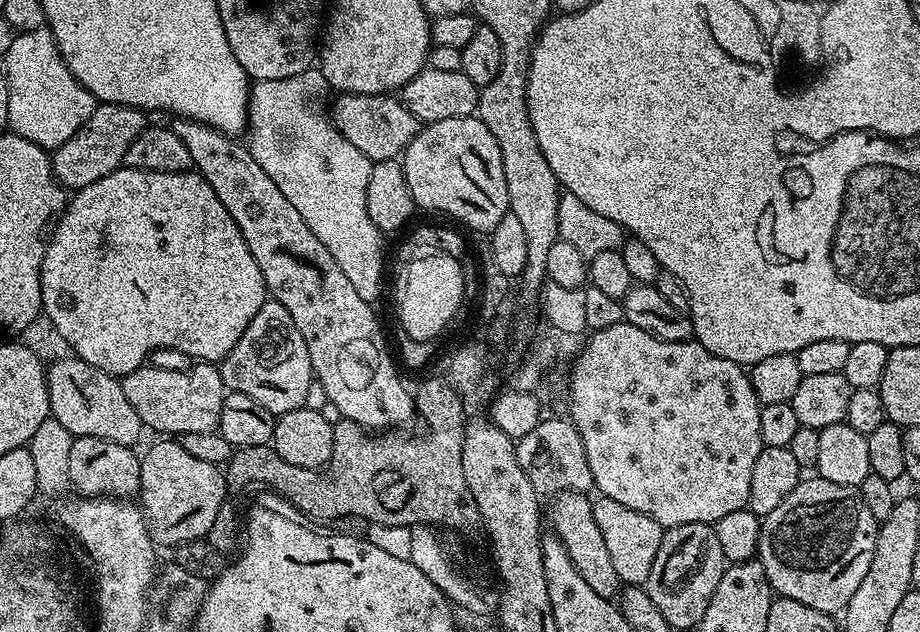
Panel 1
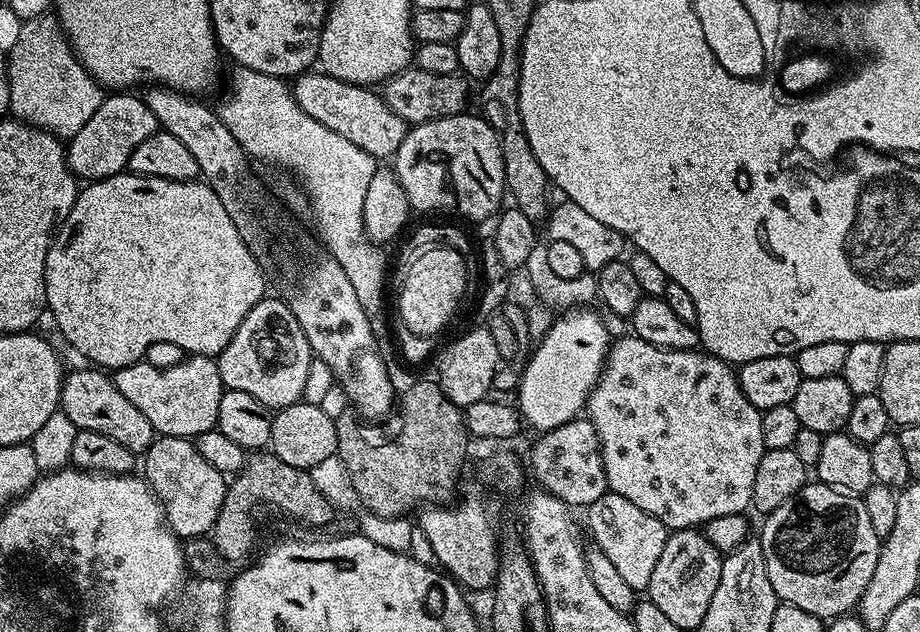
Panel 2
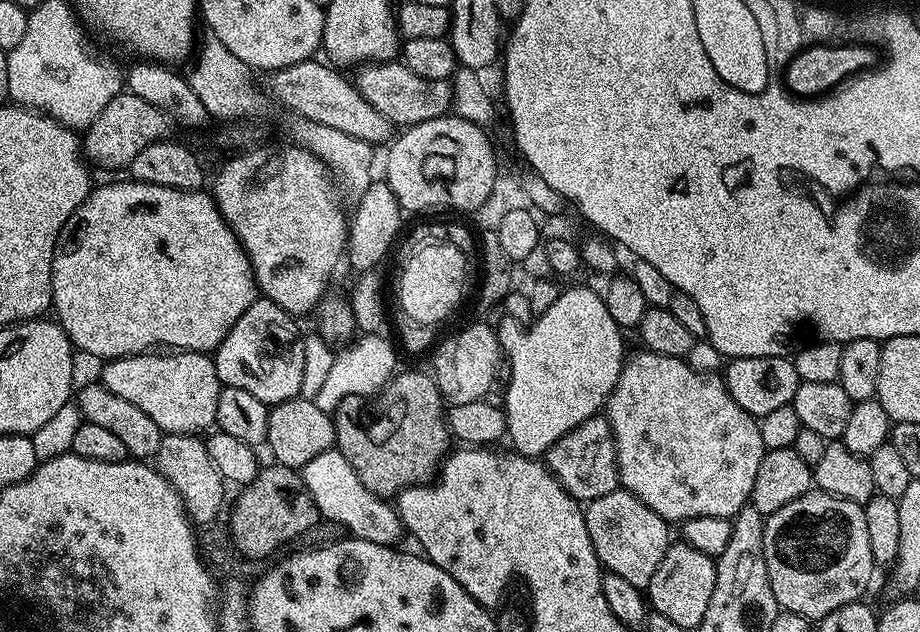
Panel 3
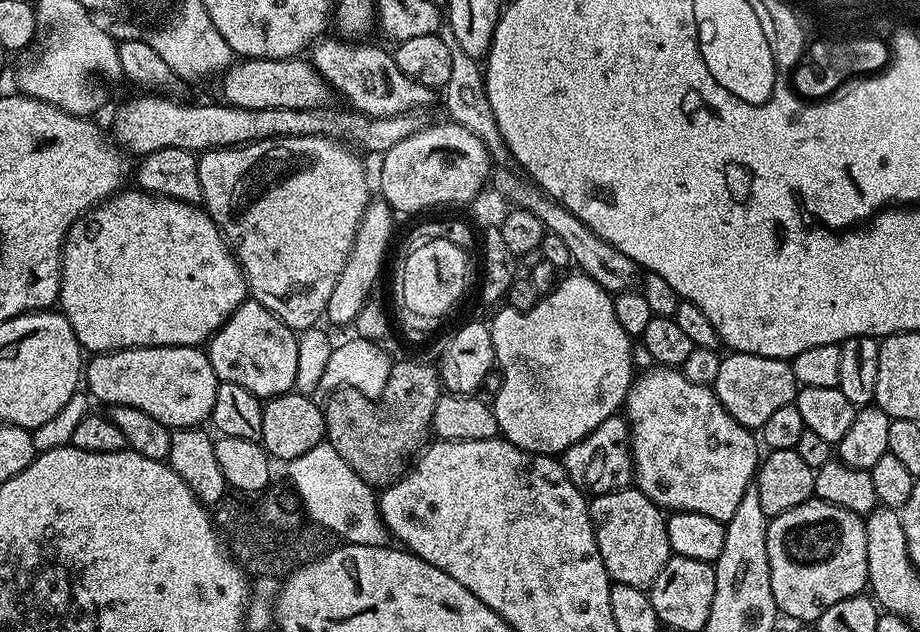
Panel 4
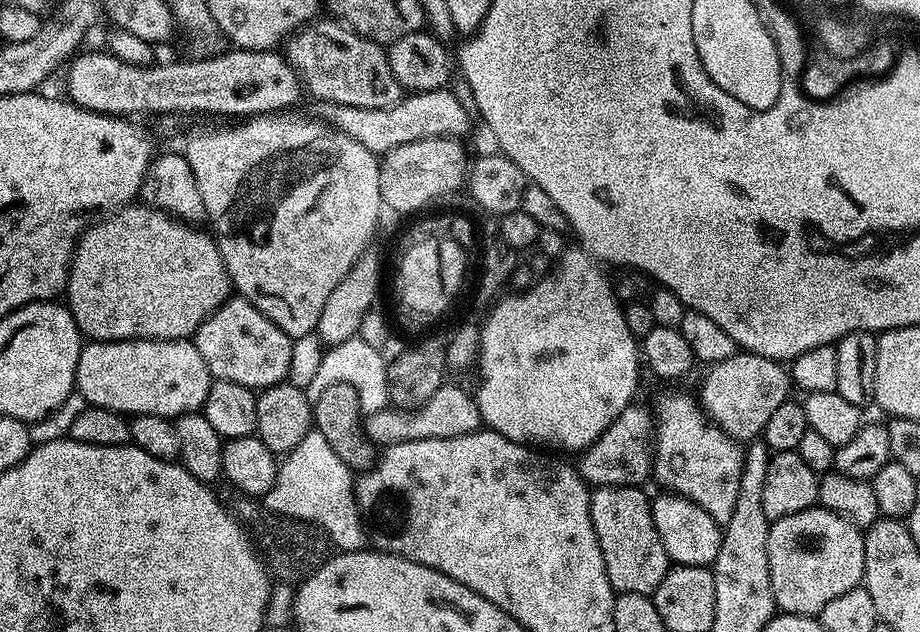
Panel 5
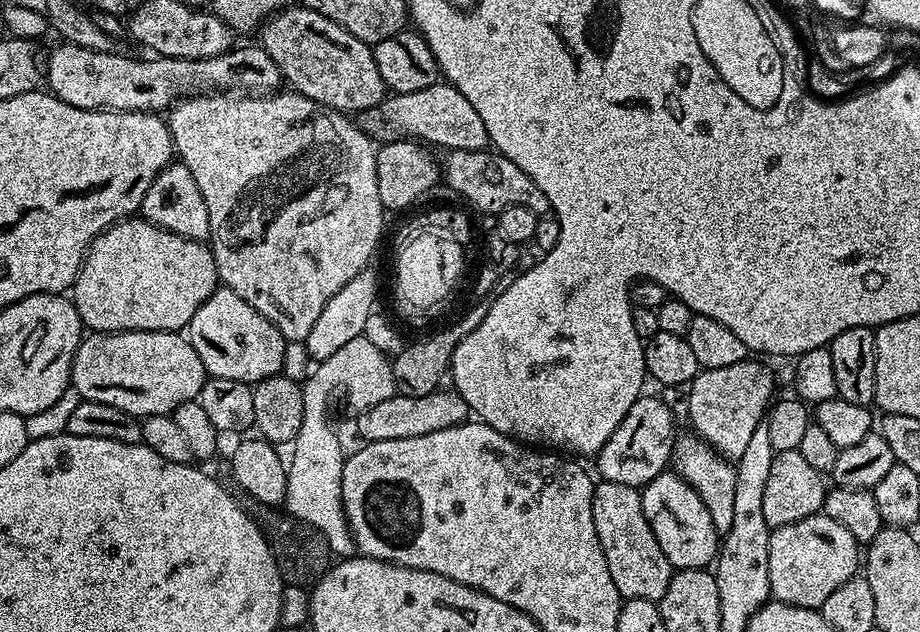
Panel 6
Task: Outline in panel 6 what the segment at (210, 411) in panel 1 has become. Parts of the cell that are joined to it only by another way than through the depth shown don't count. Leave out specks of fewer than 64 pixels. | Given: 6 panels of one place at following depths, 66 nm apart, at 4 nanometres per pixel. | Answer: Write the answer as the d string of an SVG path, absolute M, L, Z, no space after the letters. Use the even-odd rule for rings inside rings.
M92 332L85 335L81 339L78 350L74 354L74 362L72 363L72 379L71 387L78 390L78 394L85 400L93 400L94 402L106 402L106 406L114 406L118 410L122 410L126 414L137 418L147 418L149 416L166 416L171 414L178 406L182 406L182 402L190 402L199 397L202 386L206 379L206 373L202 366L202 358L198 358L198 350L194 350L194 346L188 341L187 335L180 332Z

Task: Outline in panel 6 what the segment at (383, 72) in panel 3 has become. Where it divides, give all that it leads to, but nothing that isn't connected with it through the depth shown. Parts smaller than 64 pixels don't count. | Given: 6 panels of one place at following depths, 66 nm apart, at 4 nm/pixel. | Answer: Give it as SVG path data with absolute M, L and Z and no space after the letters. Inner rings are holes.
M297 6L285 7L274 16L268 17L259 29L259 43L274 58L281 77L290 83L291 91L301 92L306 98L318 102L327 108L334 108L345 114L359 114L367 108L383 105L386 99L386 89L382 82L382 74L378 72L378 62L374 62L372 48L354 34L350 34L342 26L338 26L330 18L326 18L315 8Z

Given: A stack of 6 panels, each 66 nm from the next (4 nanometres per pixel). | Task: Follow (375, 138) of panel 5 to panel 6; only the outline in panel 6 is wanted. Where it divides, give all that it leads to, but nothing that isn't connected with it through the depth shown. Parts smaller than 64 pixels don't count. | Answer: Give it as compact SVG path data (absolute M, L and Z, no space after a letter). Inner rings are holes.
M437 82L426 86L426 90L414 90L410 94L389 95L382 107L367 108L359 113L358 123L365 134L380 142L411 138L428 146L437 144L443 150L457 148L471 152L482 152L489 147L486 126L482 126L482 118L478 118L478 110L447 82Z

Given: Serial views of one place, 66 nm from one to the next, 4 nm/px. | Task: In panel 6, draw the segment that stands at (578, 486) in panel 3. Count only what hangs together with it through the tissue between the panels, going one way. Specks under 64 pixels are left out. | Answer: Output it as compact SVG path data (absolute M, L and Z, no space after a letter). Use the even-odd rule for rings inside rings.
M642 394L634 402L634 406L630 406L618 430L614 430L610 438L606 438L606 446L602 446L602 450L596 453L595 471L600 480L622 482L622 486L643 489L645 484L658 478L658 474L669 467L672 448L678 439L676 420L672 417L672 408L666 401L648 395Z

